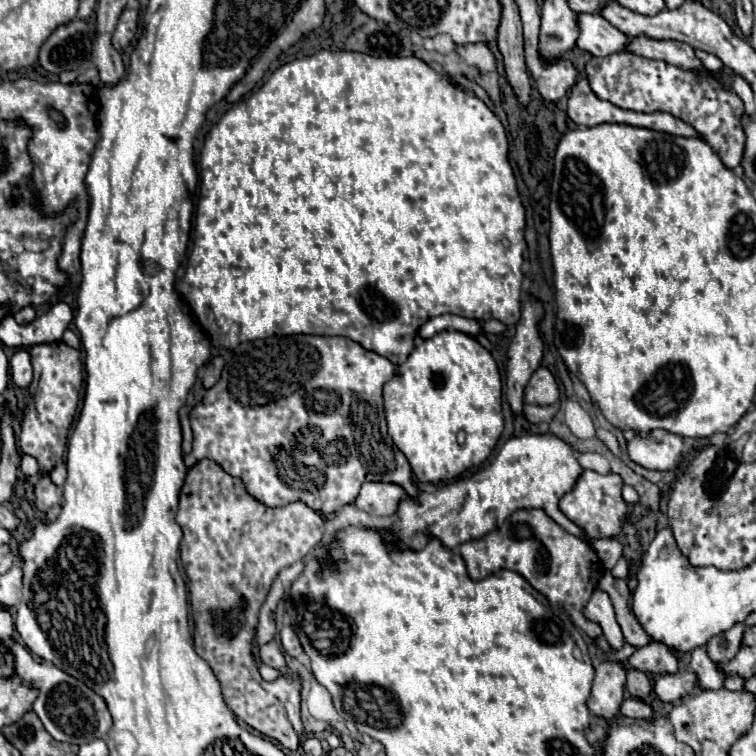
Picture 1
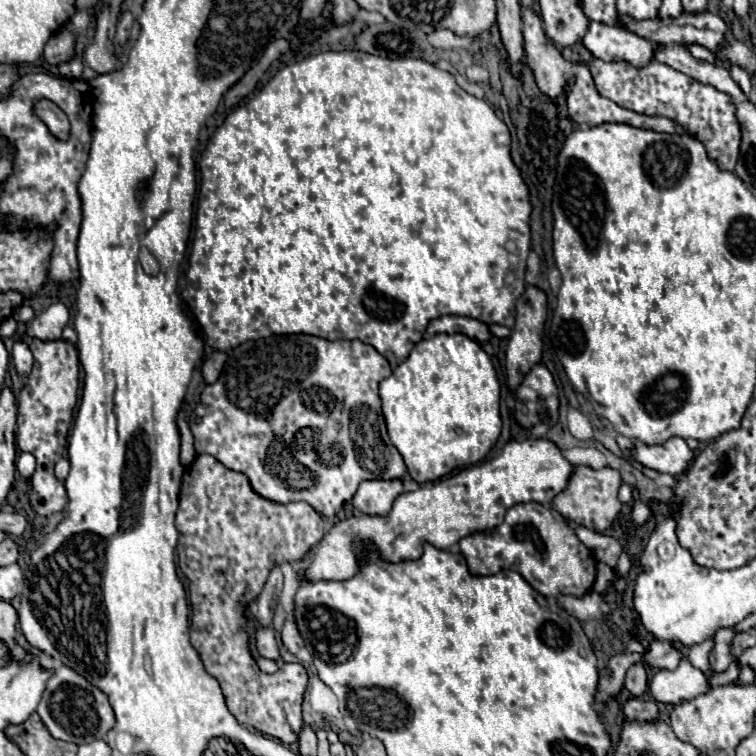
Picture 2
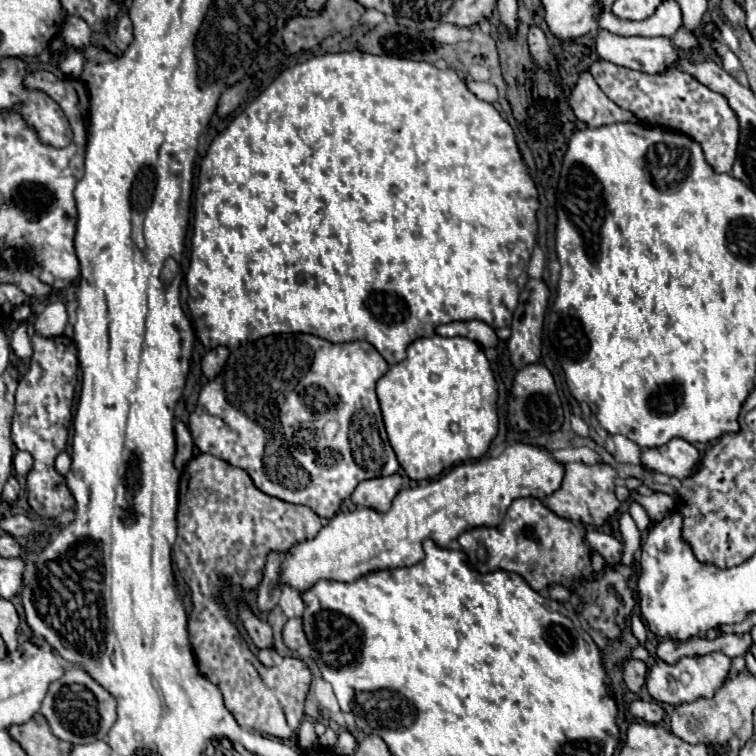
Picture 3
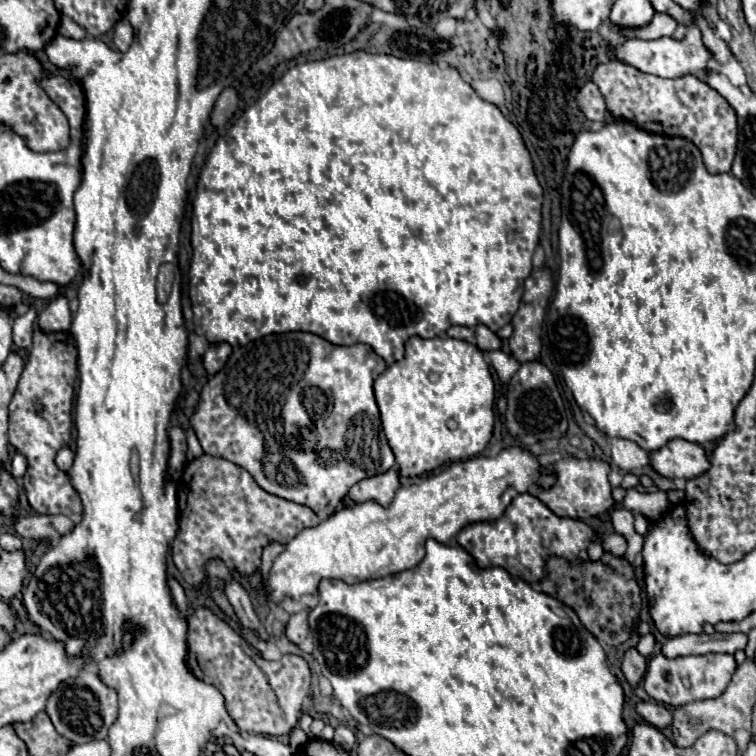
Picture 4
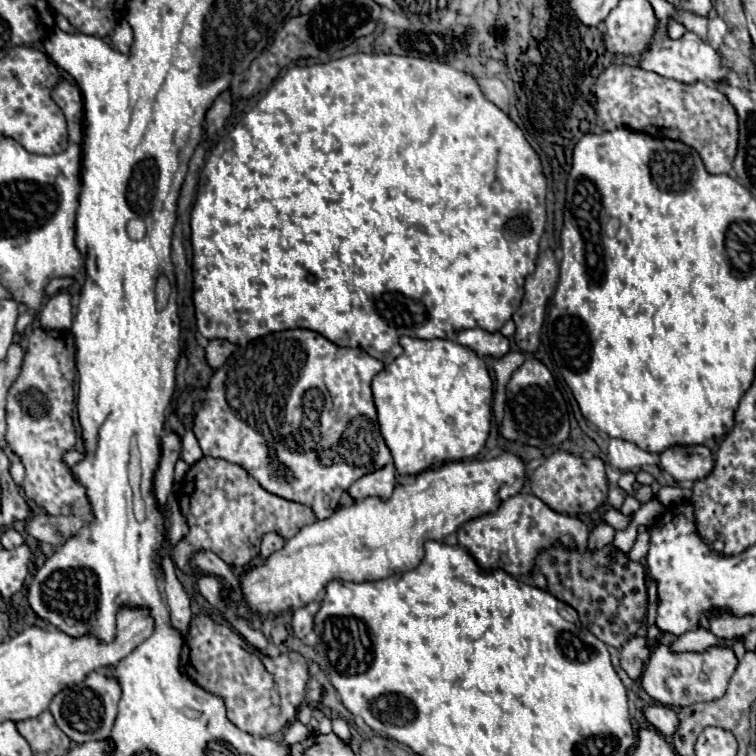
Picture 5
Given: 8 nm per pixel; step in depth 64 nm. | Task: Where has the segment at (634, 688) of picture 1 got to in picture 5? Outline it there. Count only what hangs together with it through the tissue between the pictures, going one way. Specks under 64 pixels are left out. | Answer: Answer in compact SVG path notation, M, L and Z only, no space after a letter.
M632 636L628 644L620 650L620 666L626 670L626 674L636 680L640 678L646 660L650 658L650 652L656 648L656 644L650 644L646 636Z

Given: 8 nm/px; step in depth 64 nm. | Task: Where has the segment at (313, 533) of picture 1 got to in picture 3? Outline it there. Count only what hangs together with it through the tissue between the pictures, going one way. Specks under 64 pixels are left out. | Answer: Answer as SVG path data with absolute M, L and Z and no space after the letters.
M212 454L194 456L182 470L178 538L172 546L172 556L192 590L194 608L188 618L188 632L198 672L220 688L226 708L242 728L284 740L292 738L294 732L284 718L282 706L272 690L266 688L254 664L246 658L246 652L250 652L246 640L214 596L220 592L224 578L242 588L256 588L262 580L268 550L288 552L296 542L316 536L320 528L322 520L314 510L260 492L248 472Z

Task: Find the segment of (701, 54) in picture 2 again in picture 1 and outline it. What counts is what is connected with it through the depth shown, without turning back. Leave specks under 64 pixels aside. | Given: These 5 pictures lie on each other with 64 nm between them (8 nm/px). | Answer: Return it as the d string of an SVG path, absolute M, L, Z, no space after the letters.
M696 50L696 56L702 60L702 64L704 64L708 70L712 70L712 72L722 72L722 62L720 62L716 56L712 56L712 54L704 52L704 50Z

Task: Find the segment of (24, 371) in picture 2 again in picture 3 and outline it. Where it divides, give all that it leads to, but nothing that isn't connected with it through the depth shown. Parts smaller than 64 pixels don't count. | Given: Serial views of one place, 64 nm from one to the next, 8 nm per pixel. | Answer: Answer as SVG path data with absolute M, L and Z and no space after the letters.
M28 320L20 322L16 326L16 330L12 332L12 338L10 338L10 346L12 350L16 352L16 356L20 356L22 360L30 360L32 356L32 344L30 344L30 336L28 336Z

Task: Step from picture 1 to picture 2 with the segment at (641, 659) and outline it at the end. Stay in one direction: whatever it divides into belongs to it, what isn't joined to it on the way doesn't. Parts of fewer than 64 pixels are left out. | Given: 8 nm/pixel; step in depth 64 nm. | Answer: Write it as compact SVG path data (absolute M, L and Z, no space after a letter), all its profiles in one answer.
M654 640L650 644L650 650L646 650L646 662L654 668L674 670L680 664L680 658L682 658L682 652L672 642Z

